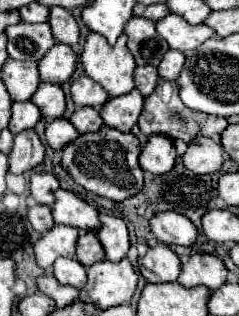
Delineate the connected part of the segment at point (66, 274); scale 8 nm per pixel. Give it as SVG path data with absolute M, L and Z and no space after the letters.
M58 258L54 262L54 276L60 284L68 284L78 290L86 284L86 270L74 258Z

